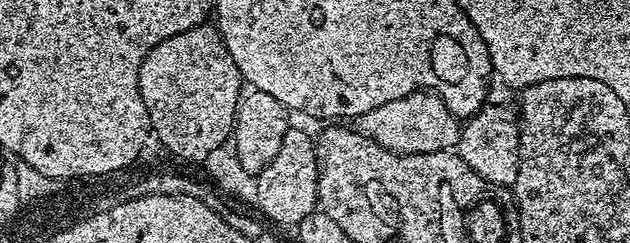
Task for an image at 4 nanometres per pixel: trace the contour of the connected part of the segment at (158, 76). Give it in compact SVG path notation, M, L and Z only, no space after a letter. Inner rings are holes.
M204 24L189 28L177 36L169 36L157 44L145 56L139 69L139 91L151 121L150 129L159 137L159 142L171 154L184 158L187 162L206 163L209 152L220 149L223 142L232 137L235 128L235 114L239 110L241 79L225 40L214 25Z

